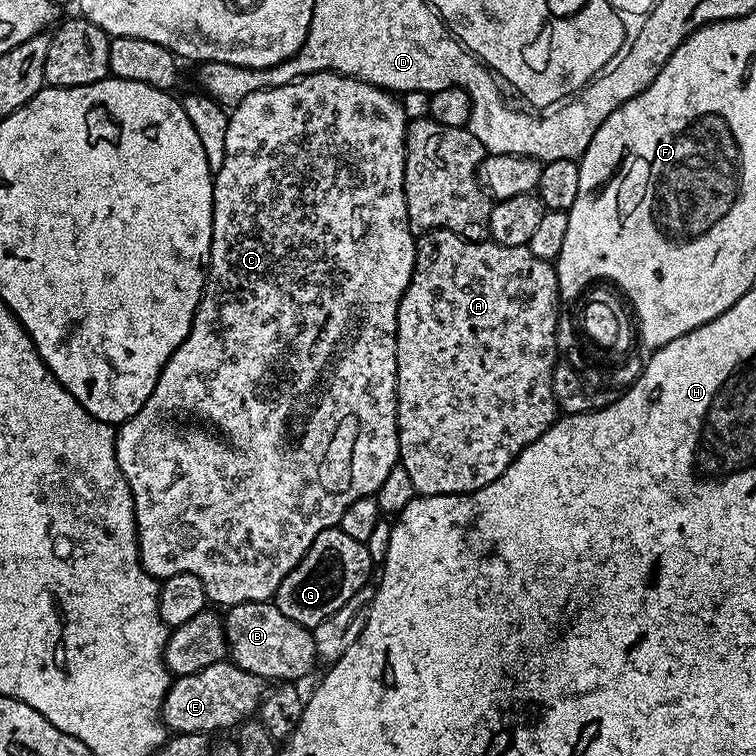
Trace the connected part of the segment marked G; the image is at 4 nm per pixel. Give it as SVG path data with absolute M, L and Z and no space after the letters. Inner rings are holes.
M340 527L327 528L314 538L310 550L286 574L286 578L278 586L274 602L286 618L294 618L294 622L305 626L321 624L338 606L346 606L360 588L369 583L368 575L374 568L374 562L368 553L367 544L350 538Z

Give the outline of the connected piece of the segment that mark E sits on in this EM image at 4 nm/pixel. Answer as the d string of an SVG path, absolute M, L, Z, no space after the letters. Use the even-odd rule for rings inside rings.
M225 658L206 666L206 670L198 670L198 674L175 677L164 695L162 719L165 729L176 734L181 732L215 734L219 728L232 730L245 720L255 717L265 695L265 681L242 670L237 664L232 663L231 659Z

